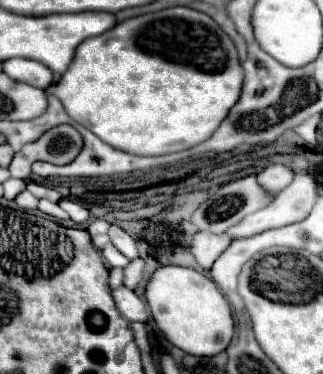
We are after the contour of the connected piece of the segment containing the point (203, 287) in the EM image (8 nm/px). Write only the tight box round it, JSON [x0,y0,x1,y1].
[145,268,233,356]

